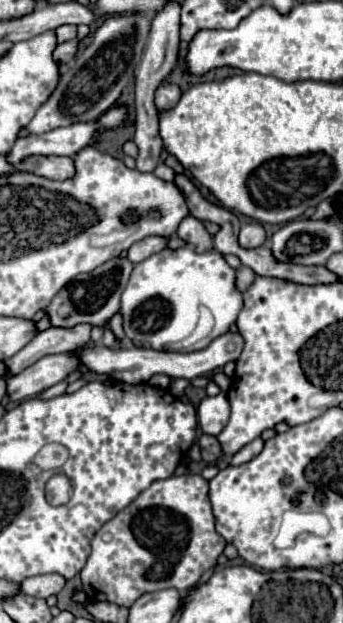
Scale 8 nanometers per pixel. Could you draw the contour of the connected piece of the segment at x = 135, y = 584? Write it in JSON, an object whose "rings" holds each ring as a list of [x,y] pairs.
{"rings":[[[180,475],[154,481],[128,507],[106,521],[92,539],[92,553],[80,571],[88,601],[108,601],[130,607],[140,595],[174,587],[188,591],[216,565],[226,541],[214,529],[208,481],[200,475]]]}

